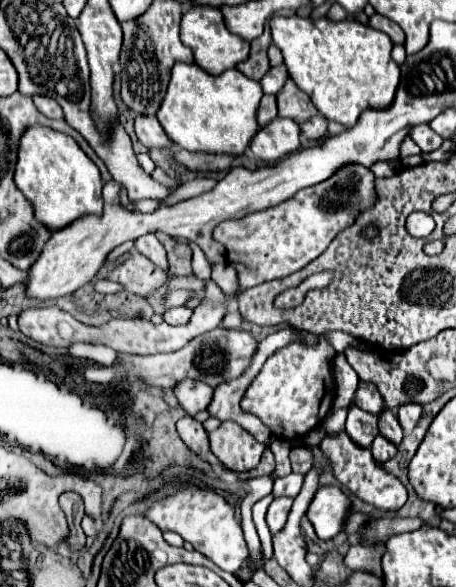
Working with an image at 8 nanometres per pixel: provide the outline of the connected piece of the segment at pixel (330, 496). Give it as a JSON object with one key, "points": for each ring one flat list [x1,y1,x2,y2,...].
{"points":[[319,486,317,488,317,492,315,492,315,496,307,508,307,518,313,524,319,540,329,540,341,532,343,518,347,516,347,506,349,506,347,496,337,486]]}

